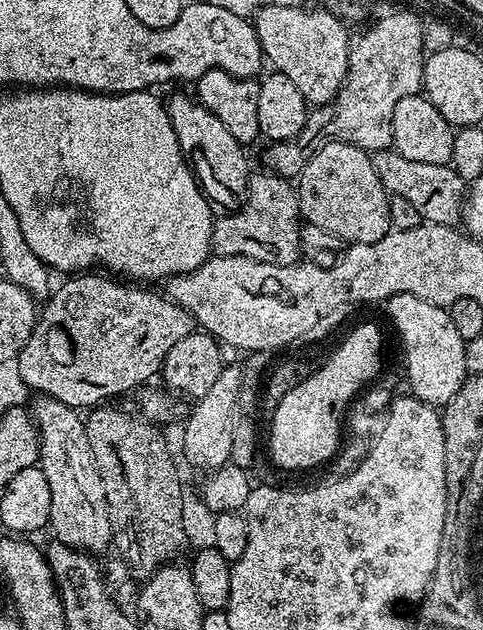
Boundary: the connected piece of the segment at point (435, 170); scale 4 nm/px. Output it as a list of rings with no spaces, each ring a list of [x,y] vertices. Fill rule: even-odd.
[[[394,148],[380,149],[373,157],[381,183],[391,197],[409,199],[424,222],[432,225],[454,226],[460,220],[465,200],[465,183],[450,164],[413,163]]]

